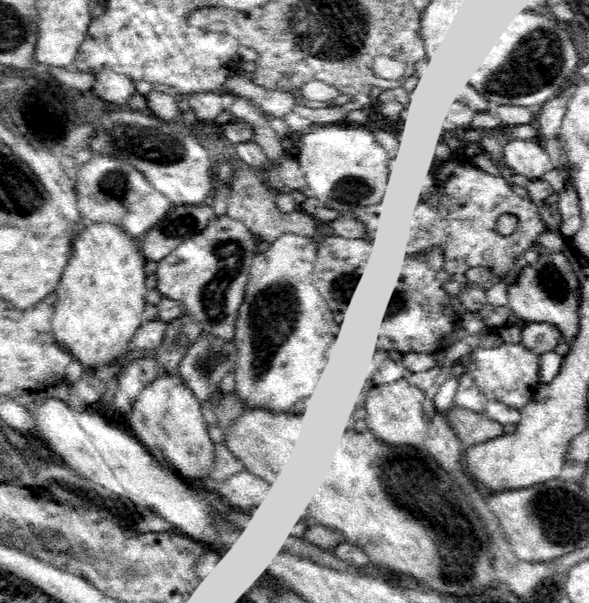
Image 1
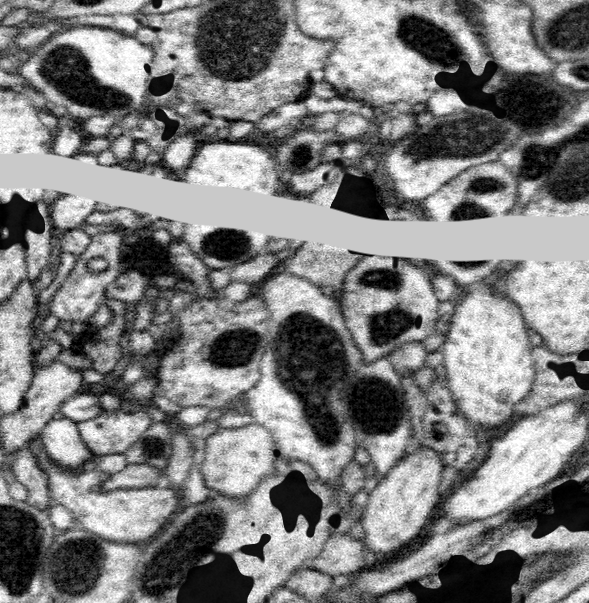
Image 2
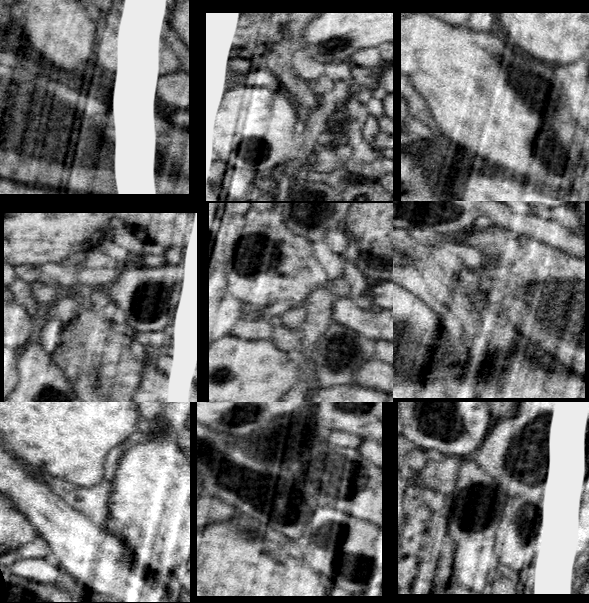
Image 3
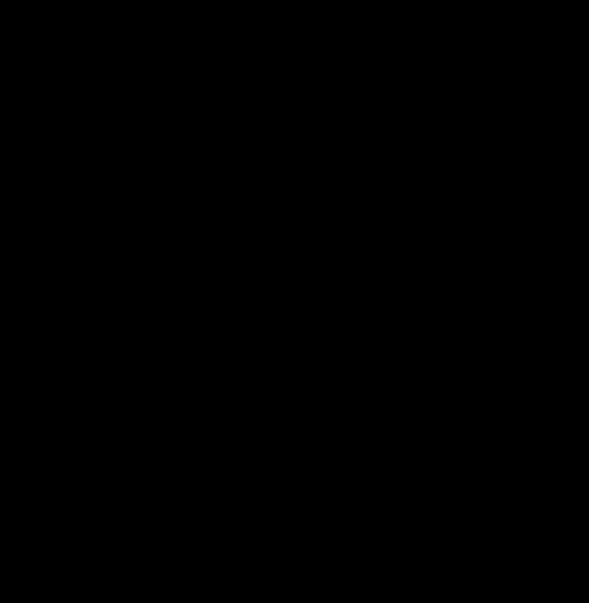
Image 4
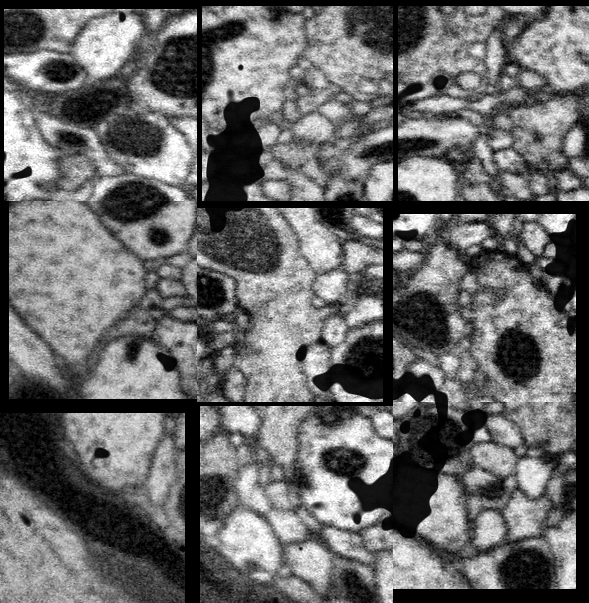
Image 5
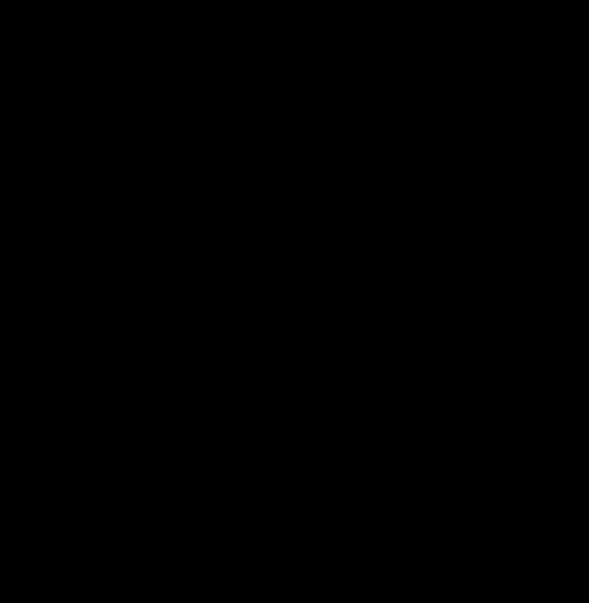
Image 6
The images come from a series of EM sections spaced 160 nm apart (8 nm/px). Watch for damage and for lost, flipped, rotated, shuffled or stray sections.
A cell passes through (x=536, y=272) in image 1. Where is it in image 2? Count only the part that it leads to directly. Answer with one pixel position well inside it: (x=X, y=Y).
(x=51, y=385)

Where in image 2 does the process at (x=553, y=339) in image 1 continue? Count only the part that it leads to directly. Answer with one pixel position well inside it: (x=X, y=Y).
(x=80, y=408)

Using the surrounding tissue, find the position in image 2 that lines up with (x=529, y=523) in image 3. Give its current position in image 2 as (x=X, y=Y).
(x=320, y=429)

